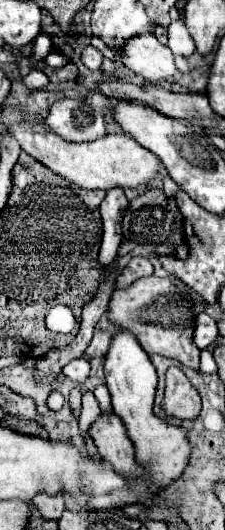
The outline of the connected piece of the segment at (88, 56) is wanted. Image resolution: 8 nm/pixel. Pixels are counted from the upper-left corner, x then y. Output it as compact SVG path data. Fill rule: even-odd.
M87 45L83 49L83 63L87 69L91 71L101 71L101 65L103 65L103 55L93 47L93 45Z

